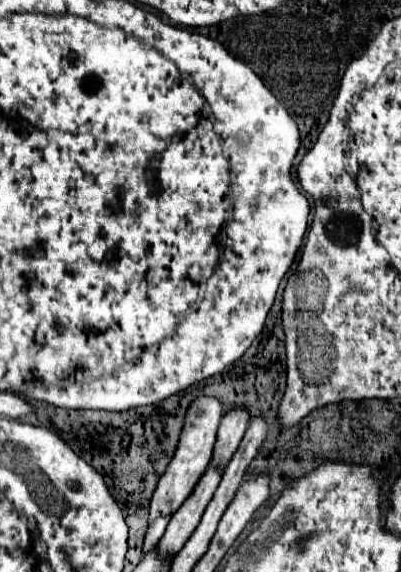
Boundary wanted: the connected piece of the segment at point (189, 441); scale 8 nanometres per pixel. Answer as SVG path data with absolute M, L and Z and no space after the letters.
M198 398L188 408L186 424L184 424L184 430L182 430L182 436L180 436L178 450L176 450L168 470L162 474L162 478L160 478L156 490L154 490L154 496L150 500L148 532L146 532L144 548L142 548L144 554L154 550L154 546L160 542L170 518L182 506L182 502L186 502L186 498L194 492L194 486L198 484L198 478L202 478L202 470L206 470L208 462L212 460L212 448L214 448L216 430L218 430L220 420L222 420L222 404L216 398Z

